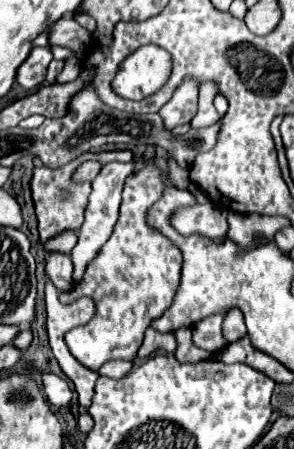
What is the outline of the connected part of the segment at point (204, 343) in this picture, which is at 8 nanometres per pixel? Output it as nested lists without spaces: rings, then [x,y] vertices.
[[[212,315],[212,317],[204,319],[204,323],[198,323],[192,329],[194,345],[198,345],[200,349],[210,351],[210,353],[222,351],[228,345],[228,341],[222,335],[222,321],[224,321],[222,315]]]

